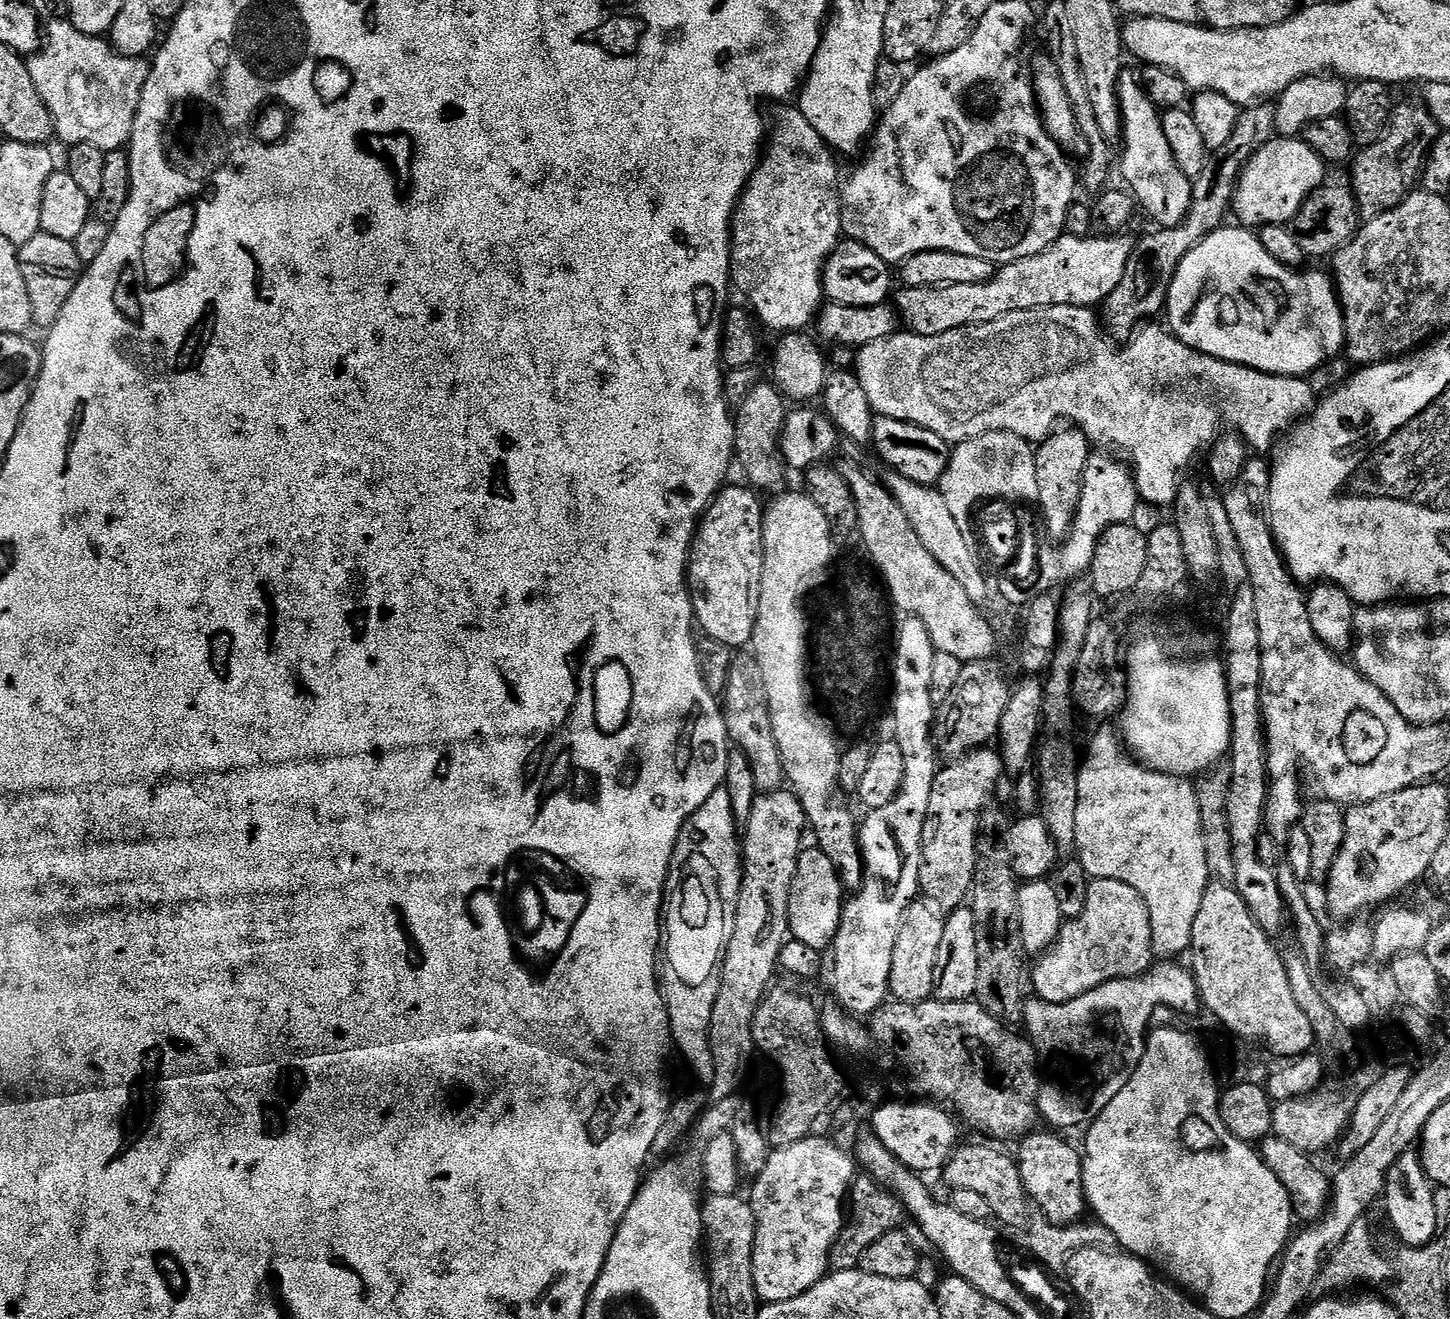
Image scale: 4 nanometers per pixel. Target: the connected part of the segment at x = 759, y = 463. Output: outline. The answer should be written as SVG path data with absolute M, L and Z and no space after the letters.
M772 382L769 384L757 383L748 393L748 397L739 401L738 407L735 409L736 451L739 459L741 461L744 459L744 472L748 475L749 480L747 483L761 493L776 494L785 487L786 461L782 455L782 437L788 422L789 411L785 397L779 387Z

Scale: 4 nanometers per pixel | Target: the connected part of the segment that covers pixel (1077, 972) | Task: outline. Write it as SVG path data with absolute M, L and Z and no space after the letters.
M1092 880L1088 901L1081 916L1069 919L1060 932L1055 946L1035 961L1032 968L1032 987L1035 995L1050 1003L1066 1003L1112 980L1142 977L1153 967L1152 915L1142 894L1126 882Z

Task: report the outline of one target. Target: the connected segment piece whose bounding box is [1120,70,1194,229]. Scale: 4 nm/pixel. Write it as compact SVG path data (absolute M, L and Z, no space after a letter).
M1131 70L1120 73L1120 109L1122 136L1126 142L1124 152L1124 176L1128 179L1127 187L1144 208L1157 220L1159 227L1174 228L1183 223L1192 206L1193 181L1182 174L1170 148L1167 134L1164 133L1164 121L1161 109L1148 97L1141 77Z

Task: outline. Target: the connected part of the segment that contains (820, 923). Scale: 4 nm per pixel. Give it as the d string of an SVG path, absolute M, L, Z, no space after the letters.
M818 846L805 847L798 858L796 880L790 890L788 927L791 939L821 950L831 949L840 929L840 919L844 917L845 907L846 889L840 881L840 873L834 862L830 862L828 855Z

